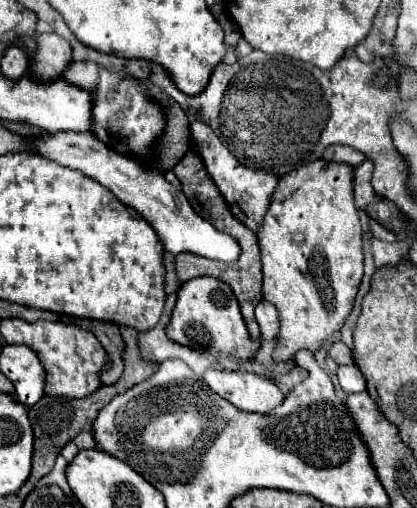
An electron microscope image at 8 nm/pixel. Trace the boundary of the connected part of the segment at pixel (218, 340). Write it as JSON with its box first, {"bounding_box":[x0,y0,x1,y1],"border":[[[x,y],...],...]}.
{"bounding_box":[166,276,262,360],"border":[[[210,276],[192,278],[182,284],[172,320],[166,326],[166,336],[192,350],[204,350],[214,356],[234,356],[238,360],[254,358],[262,346],[262,338],[250,338],[232,288]]]}

